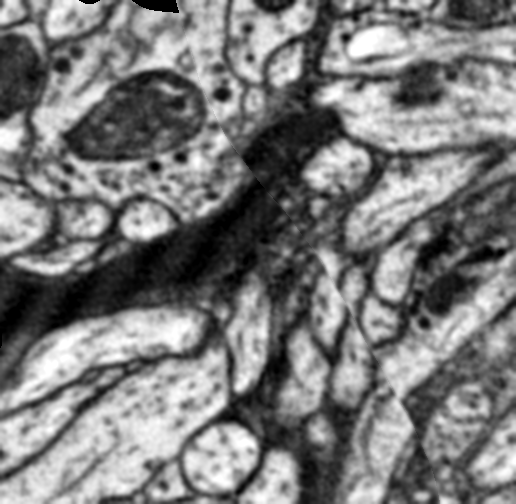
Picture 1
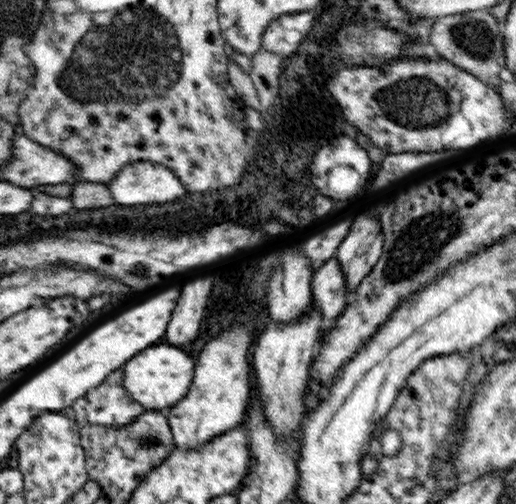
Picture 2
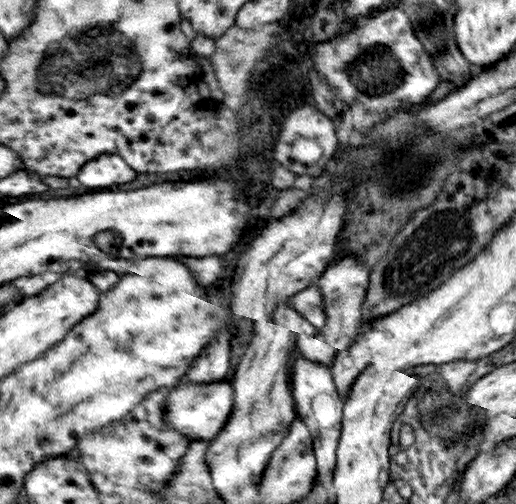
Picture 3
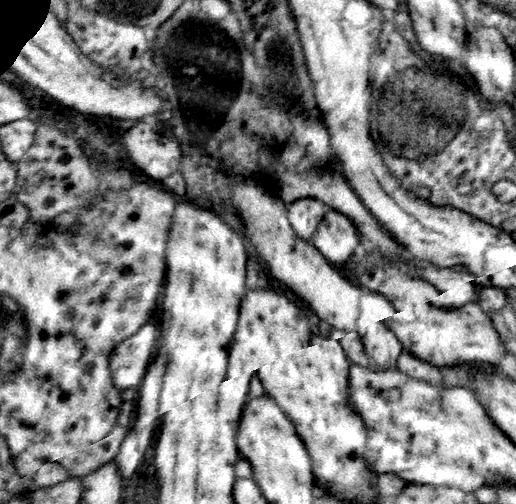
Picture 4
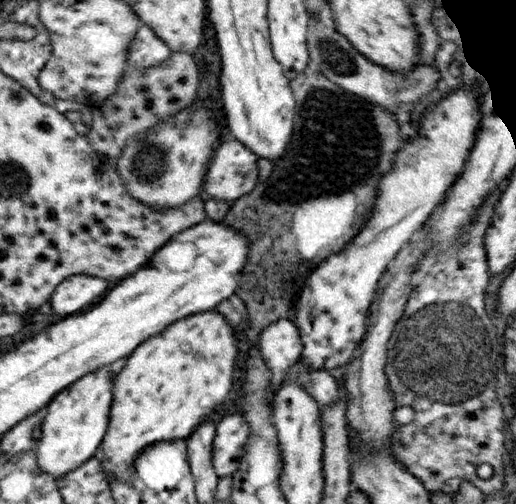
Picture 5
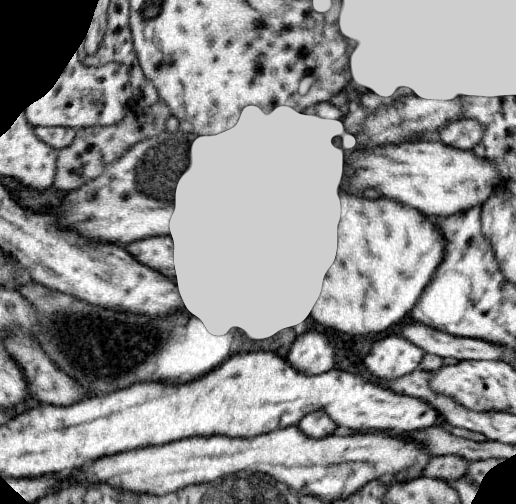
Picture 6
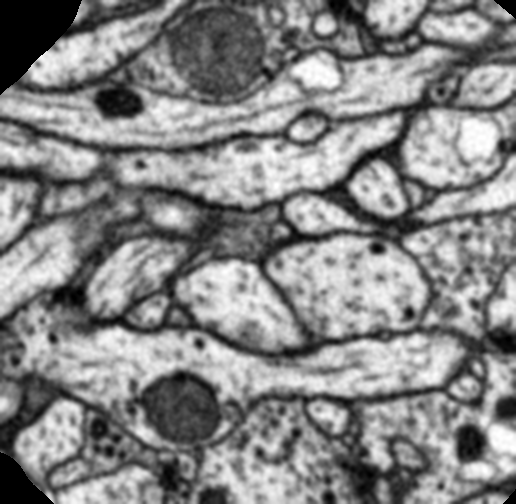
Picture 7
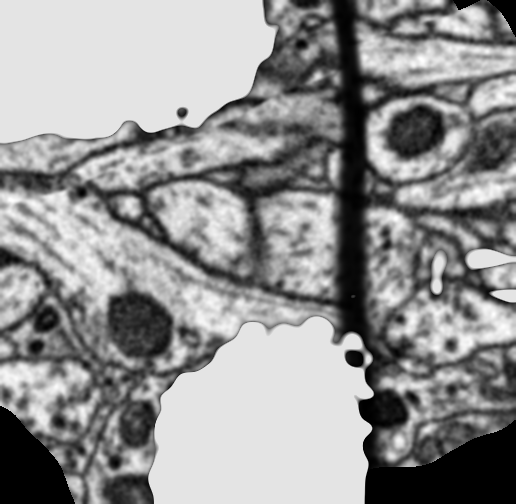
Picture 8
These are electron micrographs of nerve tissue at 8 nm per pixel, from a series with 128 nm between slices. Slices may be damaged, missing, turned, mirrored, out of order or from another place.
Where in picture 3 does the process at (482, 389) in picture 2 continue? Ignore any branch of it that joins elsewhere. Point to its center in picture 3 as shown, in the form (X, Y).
(497, 397)

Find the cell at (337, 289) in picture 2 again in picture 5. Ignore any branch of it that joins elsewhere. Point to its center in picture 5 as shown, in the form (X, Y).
(280, 346)

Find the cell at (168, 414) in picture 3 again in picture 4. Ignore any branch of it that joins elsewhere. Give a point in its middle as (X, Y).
(384, 344)

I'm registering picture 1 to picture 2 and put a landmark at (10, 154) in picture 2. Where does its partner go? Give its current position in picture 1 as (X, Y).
(28, 214)

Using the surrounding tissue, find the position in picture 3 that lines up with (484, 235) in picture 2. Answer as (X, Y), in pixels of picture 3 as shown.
(485, 250)

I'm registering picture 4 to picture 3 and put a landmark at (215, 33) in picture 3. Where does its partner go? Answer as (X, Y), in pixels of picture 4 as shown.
(16, 196)

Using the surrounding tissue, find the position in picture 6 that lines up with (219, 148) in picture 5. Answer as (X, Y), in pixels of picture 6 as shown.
(140, 233)

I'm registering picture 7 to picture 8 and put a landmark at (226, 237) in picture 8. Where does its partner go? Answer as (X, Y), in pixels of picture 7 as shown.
(238, 302)

